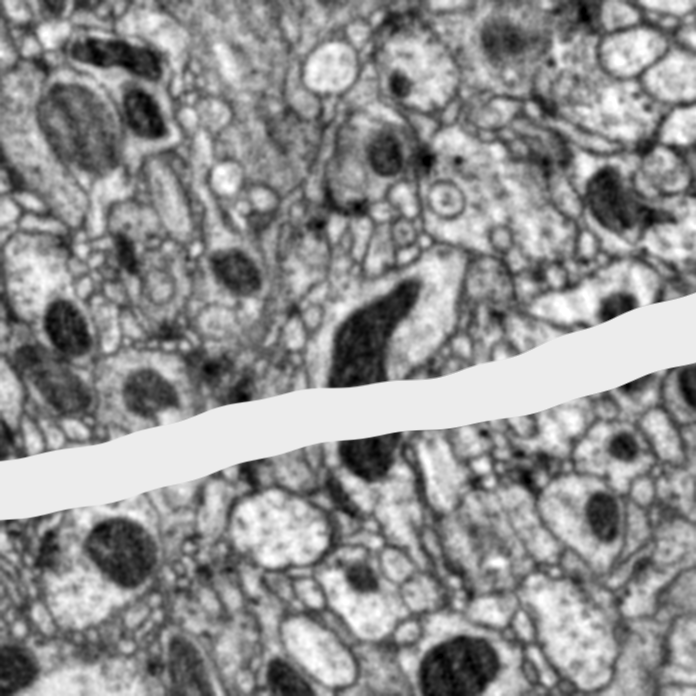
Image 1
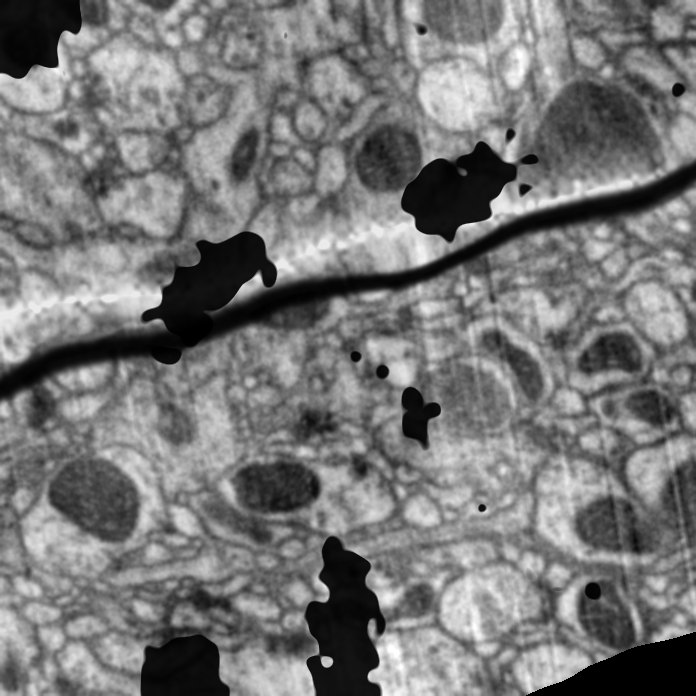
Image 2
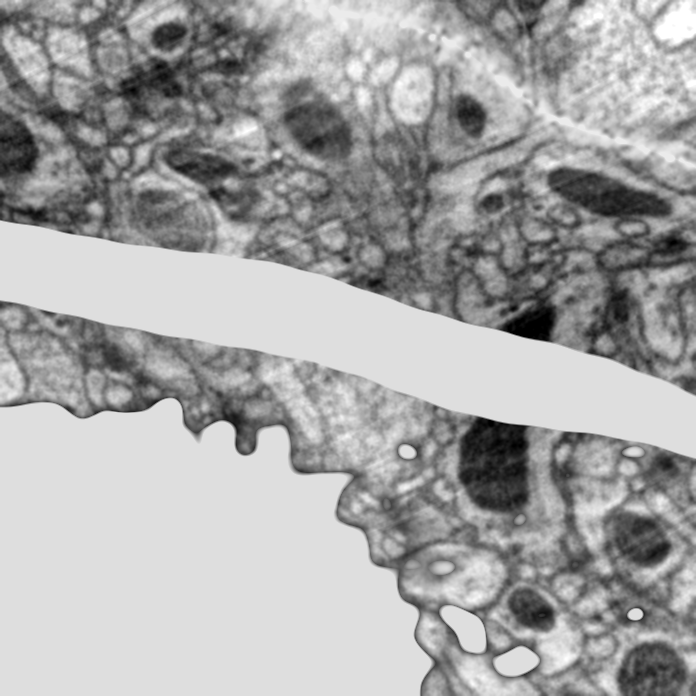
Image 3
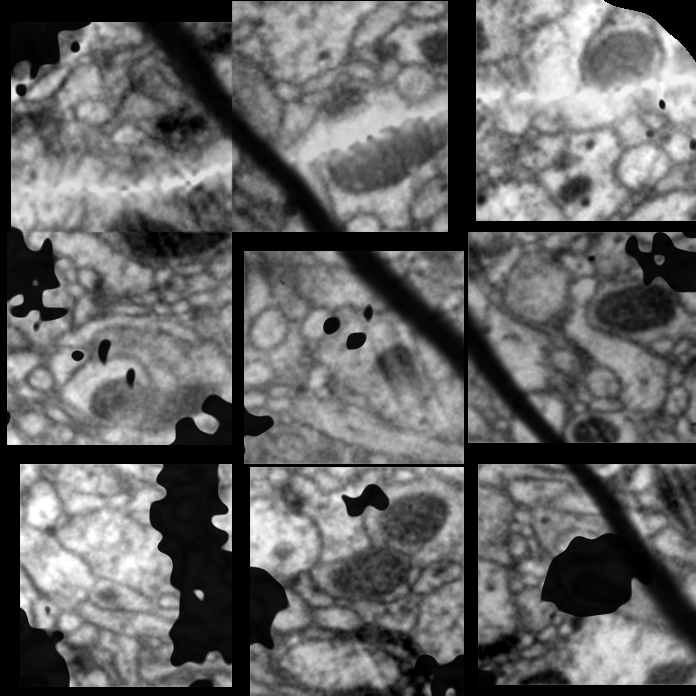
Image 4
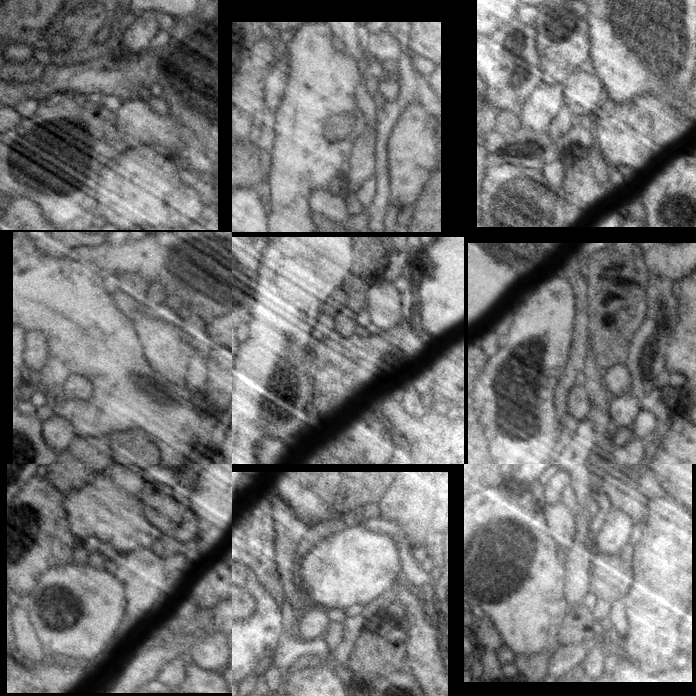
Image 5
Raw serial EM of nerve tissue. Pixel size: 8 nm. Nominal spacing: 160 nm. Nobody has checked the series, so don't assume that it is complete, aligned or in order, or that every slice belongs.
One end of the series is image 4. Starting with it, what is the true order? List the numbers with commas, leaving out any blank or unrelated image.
4, 3, 1, 2, 5

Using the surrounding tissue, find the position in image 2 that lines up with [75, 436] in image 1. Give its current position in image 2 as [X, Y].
[167, 510]

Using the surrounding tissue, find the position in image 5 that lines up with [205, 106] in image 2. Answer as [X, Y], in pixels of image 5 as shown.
[136, 437]

